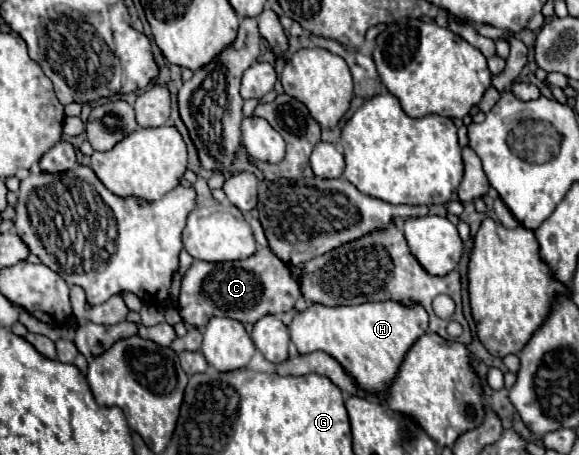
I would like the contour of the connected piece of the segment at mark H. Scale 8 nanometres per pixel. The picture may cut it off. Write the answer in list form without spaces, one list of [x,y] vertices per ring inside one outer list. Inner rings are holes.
[[[397,302],[339,306],[335,310],[327,310],[327,306],[309,306],[305,312],[295,314],[289,332],[297,354],[311,354],[317,350],[329,354],[343,366],[367,398],[383,402],[409,348],[427,332],[427,312],[421,306],[409,310]]]

